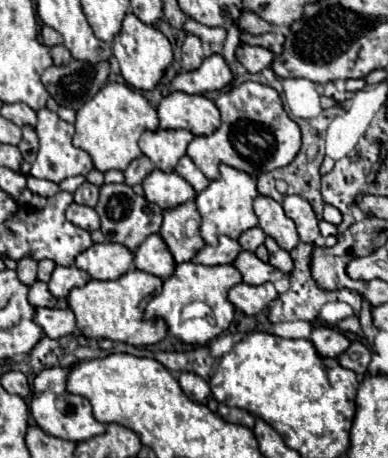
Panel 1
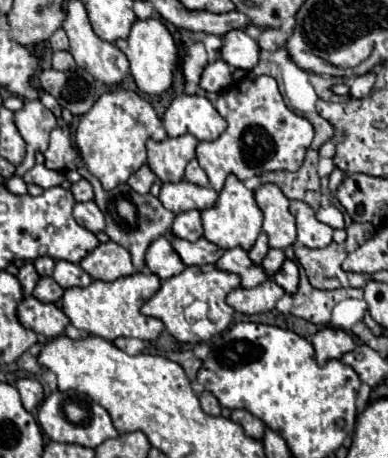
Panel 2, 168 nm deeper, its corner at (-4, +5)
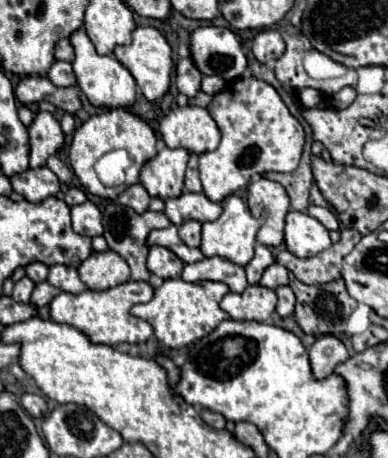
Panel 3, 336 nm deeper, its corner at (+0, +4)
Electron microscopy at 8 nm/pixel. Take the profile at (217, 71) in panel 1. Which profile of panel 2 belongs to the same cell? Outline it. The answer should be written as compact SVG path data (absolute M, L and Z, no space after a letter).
M217 59L215 63L209 63L205 67L201 83L199 83L199 87L203 87L205 91L215 91L215 93L221 93L231 85L233 85L231 67L221 59Z

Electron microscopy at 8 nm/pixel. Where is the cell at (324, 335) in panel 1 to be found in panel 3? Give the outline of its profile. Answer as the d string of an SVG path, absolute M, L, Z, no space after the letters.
M331 334L319 336L311 348L309 348L309 358L311 358L311 368L313 368L313 376L315 378L325 378L329 374L333 374L335 366L345 362L349 358L349 352L345 348L345 344Z

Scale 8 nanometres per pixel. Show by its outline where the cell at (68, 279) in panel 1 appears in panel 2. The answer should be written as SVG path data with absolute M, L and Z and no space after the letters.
M57 261L55 271L53 271L53 279L63 287L87 287L91 283L91 277L75 263L69 261Z

